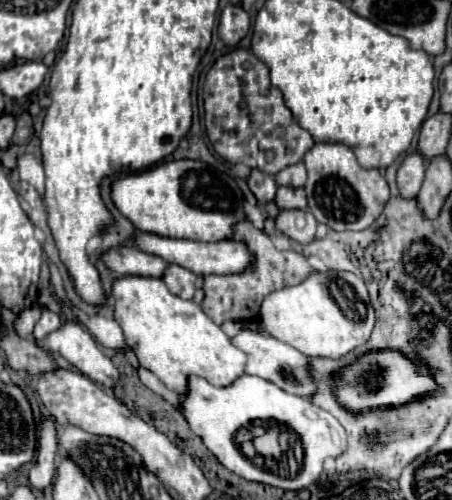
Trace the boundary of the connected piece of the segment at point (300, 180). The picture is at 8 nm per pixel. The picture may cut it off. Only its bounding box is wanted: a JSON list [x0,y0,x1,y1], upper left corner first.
[274,162,306,188]

